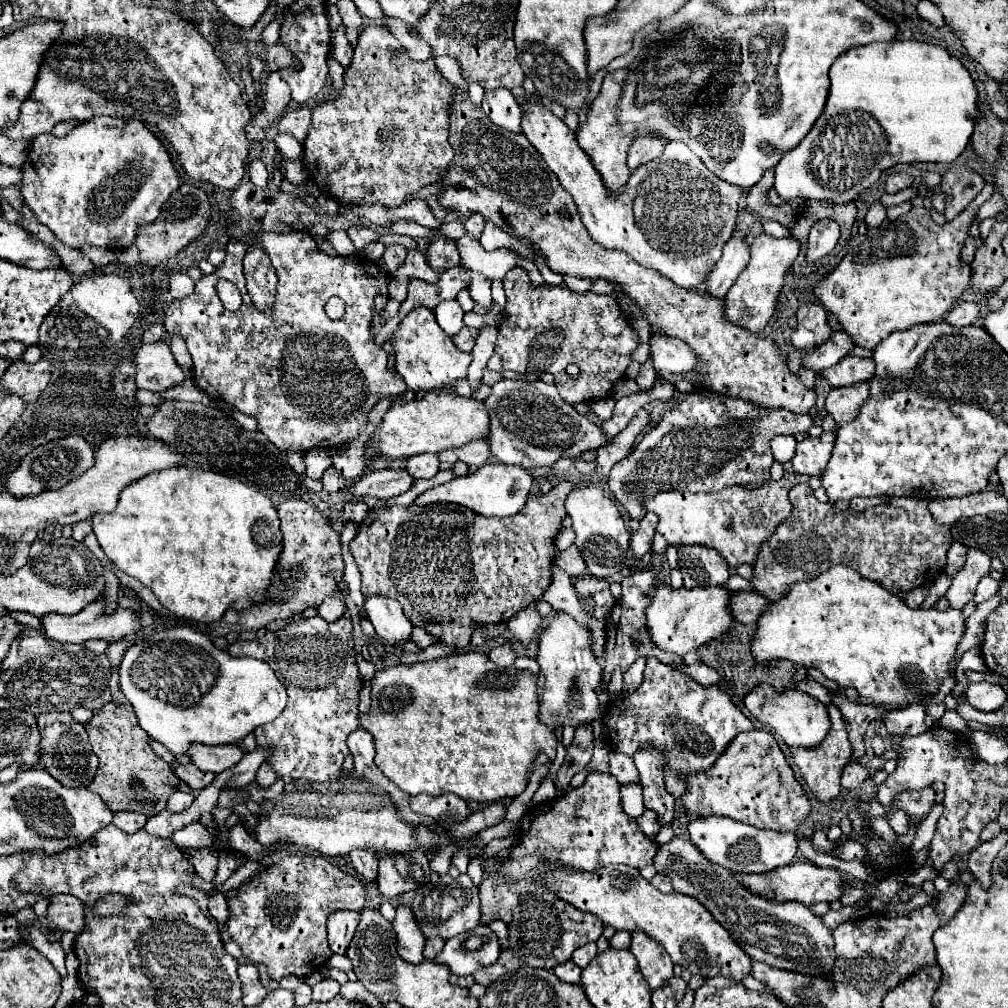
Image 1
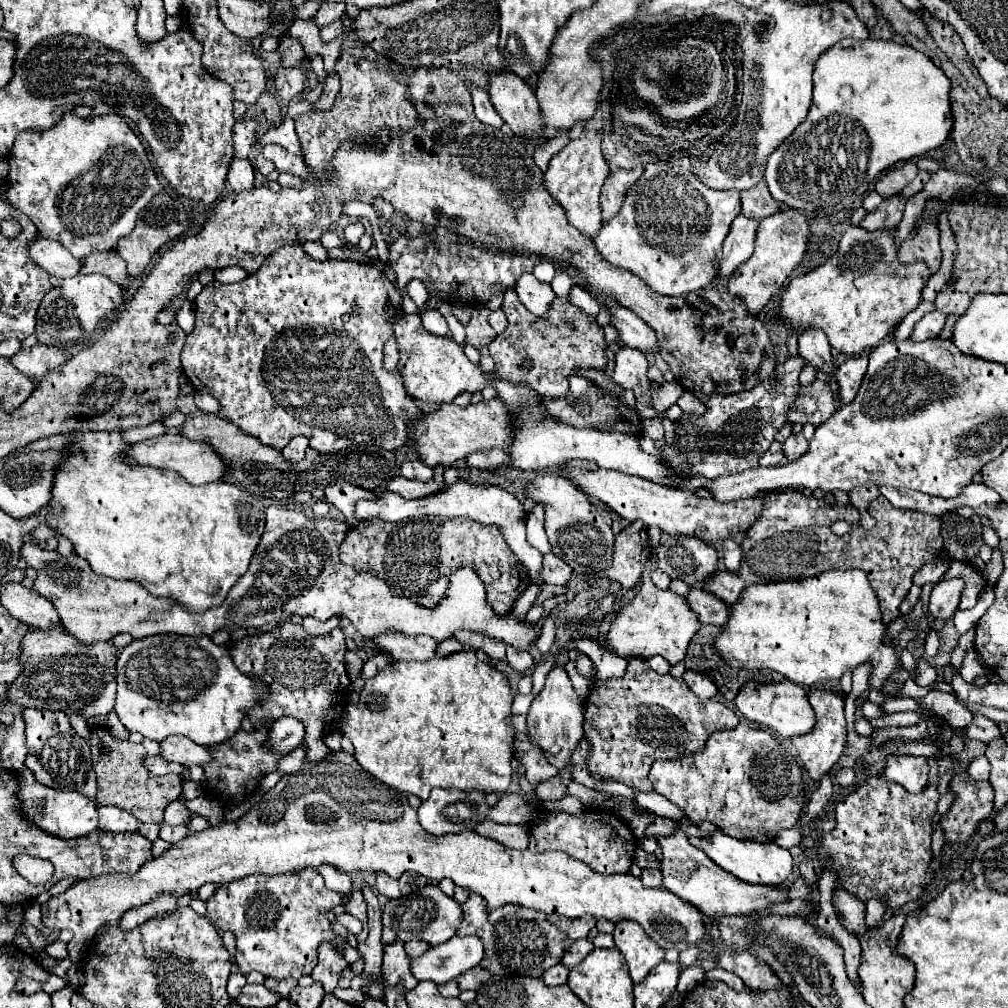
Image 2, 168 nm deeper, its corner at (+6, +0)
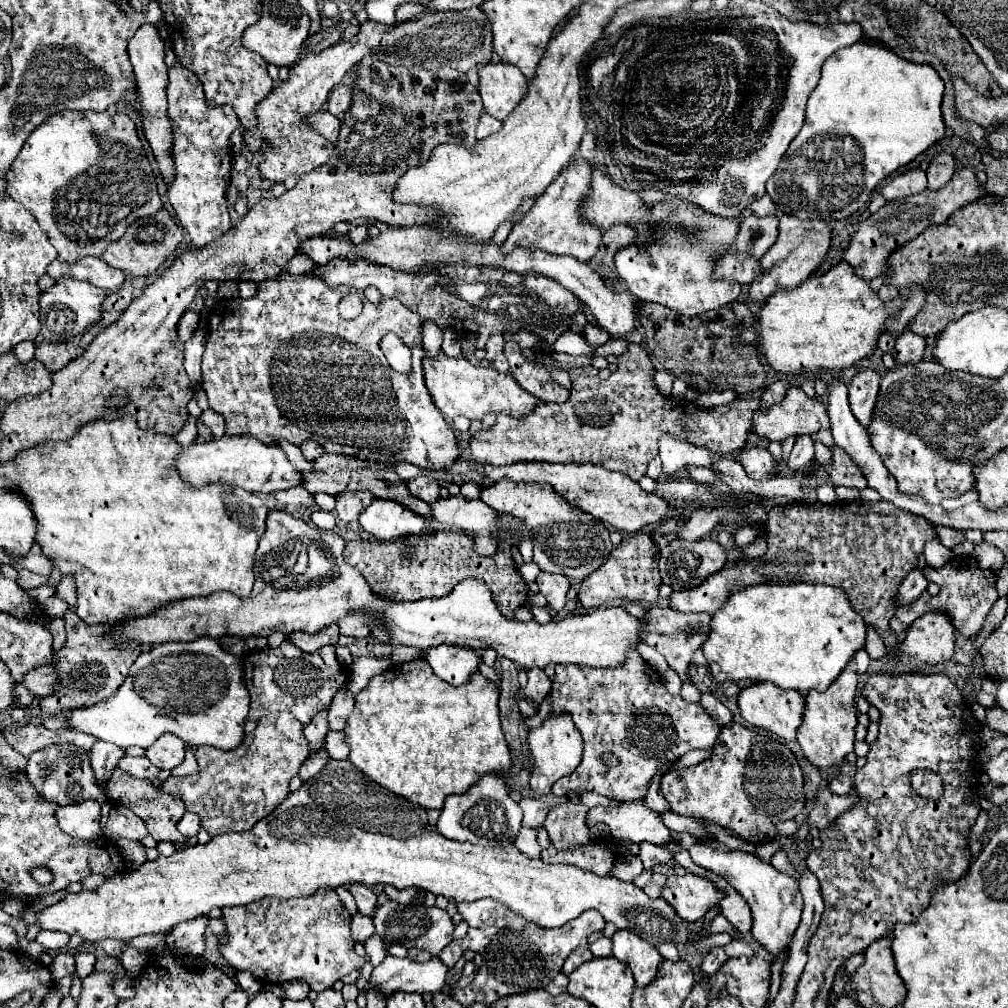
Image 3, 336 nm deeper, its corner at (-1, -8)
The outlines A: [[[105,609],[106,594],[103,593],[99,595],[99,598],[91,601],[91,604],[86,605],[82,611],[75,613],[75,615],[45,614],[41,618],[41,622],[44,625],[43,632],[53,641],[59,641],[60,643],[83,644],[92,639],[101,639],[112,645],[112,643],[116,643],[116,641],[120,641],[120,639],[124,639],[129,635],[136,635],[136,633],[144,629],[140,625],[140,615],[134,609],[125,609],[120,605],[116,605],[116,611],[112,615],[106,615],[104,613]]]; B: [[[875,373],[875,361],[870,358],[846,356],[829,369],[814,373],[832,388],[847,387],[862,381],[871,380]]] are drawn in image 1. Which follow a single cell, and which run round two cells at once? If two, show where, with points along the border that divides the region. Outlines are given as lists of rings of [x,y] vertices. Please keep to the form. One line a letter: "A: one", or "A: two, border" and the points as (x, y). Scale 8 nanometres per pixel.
A: one
B: one

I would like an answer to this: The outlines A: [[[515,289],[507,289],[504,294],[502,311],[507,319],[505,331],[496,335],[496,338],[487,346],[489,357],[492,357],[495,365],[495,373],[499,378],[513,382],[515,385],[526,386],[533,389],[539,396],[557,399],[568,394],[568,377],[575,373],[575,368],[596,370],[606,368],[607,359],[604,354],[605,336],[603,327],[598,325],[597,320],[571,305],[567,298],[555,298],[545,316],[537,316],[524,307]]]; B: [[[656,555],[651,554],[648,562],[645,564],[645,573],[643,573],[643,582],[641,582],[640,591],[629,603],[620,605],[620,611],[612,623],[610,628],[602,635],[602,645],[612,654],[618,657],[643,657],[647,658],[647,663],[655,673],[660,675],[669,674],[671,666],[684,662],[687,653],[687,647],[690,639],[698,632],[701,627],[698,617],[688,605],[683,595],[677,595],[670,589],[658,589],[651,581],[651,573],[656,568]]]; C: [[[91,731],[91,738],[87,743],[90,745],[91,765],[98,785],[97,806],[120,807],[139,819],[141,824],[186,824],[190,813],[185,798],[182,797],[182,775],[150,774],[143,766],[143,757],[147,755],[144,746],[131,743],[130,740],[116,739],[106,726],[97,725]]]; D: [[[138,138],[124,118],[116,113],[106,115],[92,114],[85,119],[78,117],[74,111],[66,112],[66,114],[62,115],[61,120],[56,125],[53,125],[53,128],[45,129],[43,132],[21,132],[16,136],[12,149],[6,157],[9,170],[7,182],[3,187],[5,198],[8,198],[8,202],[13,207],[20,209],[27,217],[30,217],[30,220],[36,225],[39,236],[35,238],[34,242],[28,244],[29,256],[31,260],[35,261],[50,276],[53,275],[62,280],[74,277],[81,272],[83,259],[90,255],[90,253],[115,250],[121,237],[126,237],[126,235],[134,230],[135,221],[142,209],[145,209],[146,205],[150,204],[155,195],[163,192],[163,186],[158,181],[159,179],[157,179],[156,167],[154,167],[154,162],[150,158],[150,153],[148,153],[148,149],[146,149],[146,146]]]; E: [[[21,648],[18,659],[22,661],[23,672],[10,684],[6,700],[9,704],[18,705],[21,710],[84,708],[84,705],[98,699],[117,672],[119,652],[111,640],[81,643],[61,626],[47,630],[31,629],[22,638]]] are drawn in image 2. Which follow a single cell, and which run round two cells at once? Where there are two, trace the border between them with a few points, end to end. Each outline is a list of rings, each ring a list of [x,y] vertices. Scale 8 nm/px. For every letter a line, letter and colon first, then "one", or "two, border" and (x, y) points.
A: one
B: two, border (647, 658), (658, 654), (670, 666)
C: two, border (181, 797), (176, 798), (163, 811), (163, 821)
D: two, border (39, 236), (56, 240), (76, 258), (82, 260)
E: one

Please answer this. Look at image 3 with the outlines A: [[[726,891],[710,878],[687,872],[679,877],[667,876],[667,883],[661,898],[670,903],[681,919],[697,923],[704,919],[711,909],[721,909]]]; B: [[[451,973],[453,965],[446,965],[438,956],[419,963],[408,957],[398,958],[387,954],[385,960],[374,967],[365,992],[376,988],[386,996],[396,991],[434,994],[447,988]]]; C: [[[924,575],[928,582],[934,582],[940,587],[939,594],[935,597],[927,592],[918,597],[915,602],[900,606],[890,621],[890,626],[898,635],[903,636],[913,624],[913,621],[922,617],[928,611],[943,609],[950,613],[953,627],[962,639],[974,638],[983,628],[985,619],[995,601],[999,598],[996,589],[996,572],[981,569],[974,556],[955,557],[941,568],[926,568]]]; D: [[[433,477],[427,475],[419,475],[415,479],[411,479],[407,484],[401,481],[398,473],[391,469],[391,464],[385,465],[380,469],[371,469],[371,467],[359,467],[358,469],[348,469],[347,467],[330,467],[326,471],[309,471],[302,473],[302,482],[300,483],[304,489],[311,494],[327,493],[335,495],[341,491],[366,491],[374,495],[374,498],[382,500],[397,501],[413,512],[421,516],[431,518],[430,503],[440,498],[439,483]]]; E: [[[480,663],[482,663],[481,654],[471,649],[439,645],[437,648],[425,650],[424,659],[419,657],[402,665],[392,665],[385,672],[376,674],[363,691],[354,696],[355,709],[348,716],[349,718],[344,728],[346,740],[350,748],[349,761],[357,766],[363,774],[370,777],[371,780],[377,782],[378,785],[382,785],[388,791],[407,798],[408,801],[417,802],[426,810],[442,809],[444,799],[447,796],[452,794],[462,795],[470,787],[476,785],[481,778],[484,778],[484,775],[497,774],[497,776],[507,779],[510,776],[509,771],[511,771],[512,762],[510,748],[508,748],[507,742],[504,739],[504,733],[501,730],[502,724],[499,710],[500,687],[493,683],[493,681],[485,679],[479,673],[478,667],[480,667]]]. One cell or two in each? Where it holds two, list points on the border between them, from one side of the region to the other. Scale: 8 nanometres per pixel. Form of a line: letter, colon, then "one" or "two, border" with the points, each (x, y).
A: one
B: one
C: one
D: two, border (407, 484), (408, 490), (414, 496), (425, 500), (429, 504)
E: two, border (424, 658), (429, 667), (440, 678), (455, 685), (466, 681), (477, 671)

